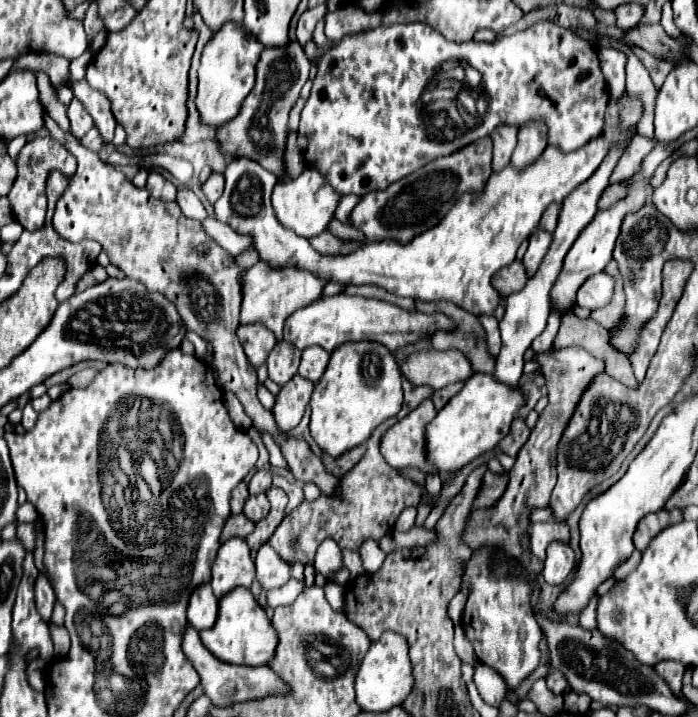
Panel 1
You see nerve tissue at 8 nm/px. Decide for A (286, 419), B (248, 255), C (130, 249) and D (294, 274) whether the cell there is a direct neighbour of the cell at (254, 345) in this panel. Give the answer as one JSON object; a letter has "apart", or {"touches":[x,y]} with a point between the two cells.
{"A":"apart","B":"apart","C":{"touches":[243,349]},"D":{"touches":[265,326]}}

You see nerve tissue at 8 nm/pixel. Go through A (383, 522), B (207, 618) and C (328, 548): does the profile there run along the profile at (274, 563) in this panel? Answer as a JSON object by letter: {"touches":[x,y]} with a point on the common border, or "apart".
{"A":{"touches":[278,554]},"B":"apart","C":"apart"}

